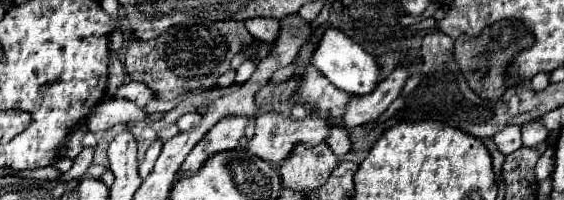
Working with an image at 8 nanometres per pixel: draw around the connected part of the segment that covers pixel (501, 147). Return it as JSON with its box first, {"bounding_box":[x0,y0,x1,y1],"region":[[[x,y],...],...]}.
{"bounding_box":[492,125,522,155],"region":[[[508,125],[506,129],[498,131],[494,137],[492,137],[496,149],[504,155],[508,153],[514,153],[516,149],[522,147],[522,137],[520,137],[520,127],[518,125]]]}

